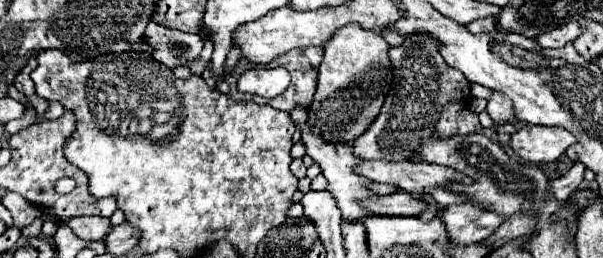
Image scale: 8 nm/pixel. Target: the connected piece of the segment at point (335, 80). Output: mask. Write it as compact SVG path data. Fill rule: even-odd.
M346 24L338 28L324 46L324 60L318 68L318 86L308 108L310 126L324 140L352 144L362 136L374 118L380 114L384 98L390 90L392 62L388 58L388 42L360 24Z

